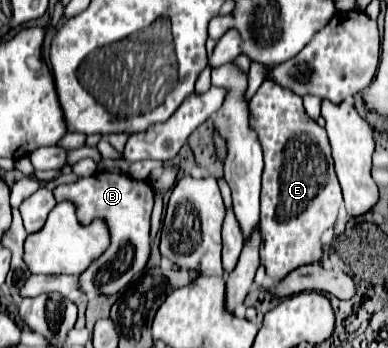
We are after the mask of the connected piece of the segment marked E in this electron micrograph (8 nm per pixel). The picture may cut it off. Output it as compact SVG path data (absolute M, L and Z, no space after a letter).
M265 80L257 94L249 102L249 126L257 132L257 138L263 148L265 170L263 170L263 188L261 188L261 266L273 284L279 284L289 272L299 266L317 264L323 258L323 240L321 236L327 230L335 228L339 208L343 202L341 184L335 174L335 164L331 156L331 144L325 128L321 128L313 118L307 116L303 100L291 94L287 88Z

